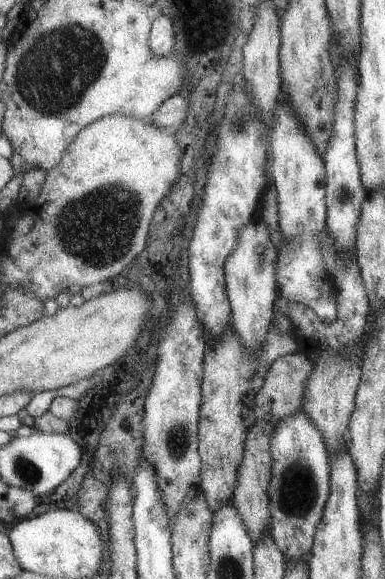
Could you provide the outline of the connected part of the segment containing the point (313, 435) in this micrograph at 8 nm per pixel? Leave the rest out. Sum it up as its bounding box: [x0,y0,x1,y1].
[268,411,329,562]

